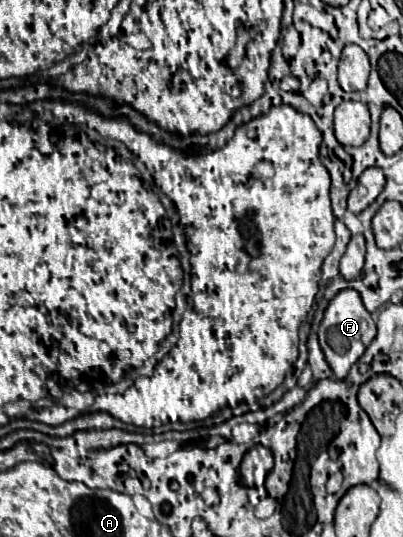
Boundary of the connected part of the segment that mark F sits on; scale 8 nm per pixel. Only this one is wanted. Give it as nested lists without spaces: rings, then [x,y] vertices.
[[[346,288],[340,290],[332,302],[328,304],[322,324],[320,324],[320,346],[326,354],[326,360],[330,364],[330,368],[334,370],[336,378],[344,378],[350,370],[350,366],[364,354],[364,350],[370,346],[370,342],[376,336],[376,322],[372,318],[372,314],[366,310],[360,294],[354,288]]]

